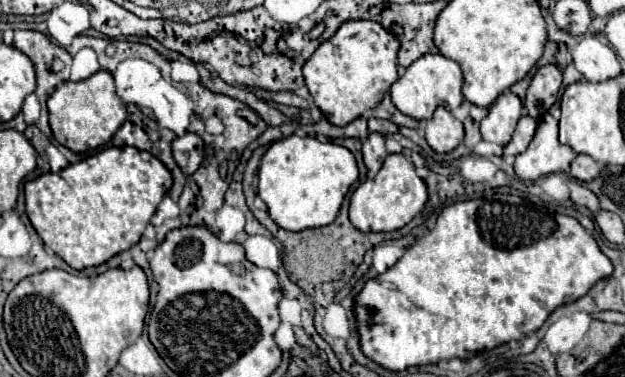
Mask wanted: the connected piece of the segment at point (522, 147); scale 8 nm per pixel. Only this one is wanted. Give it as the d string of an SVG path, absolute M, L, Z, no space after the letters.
M524 115L524 117L518 121L518 125L516 125L516 131L514 131L514 135L512 135L512 141L504 147L504 155L506 155L506 157L514 157L514 155L526 151L528 145L530 145L530 141L534 139L536 127L538 127L538 121L532 119L532 117L528 117L528 115Z

